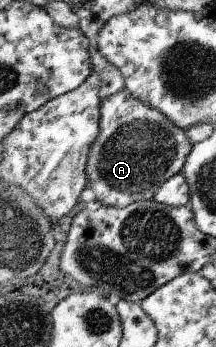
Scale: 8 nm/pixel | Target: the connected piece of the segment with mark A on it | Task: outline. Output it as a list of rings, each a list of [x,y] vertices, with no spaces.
[[[125,88],[112,93],[107,97],[100,98],[100,134],[90,146],[86,170],[87,188],[94,192],[95,200],[100,201],[107,207],[128,206],[134,201],[143,201],[152,198],[159,186],[173,174],[184,168],[185,158],[188,156],[193,145],[187,139],[186,130],[171,123],[169,119],[149,107],[137,98],[126,92]]]

